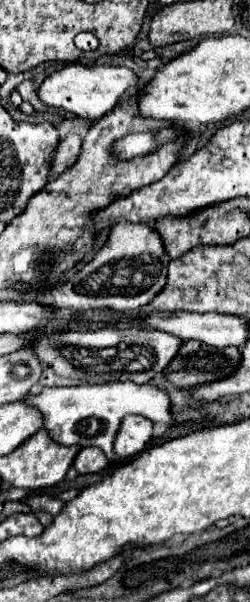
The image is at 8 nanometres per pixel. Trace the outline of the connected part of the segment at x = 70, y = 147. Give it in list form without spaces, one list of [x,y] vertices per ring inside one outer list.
[[[69,134],[67,138],[63,138],[57,146],[55,158],[51,162],[51,174],[63,174],[67,168],[71,168],[79,156],[81,150],[81,138],[77,134]]]

